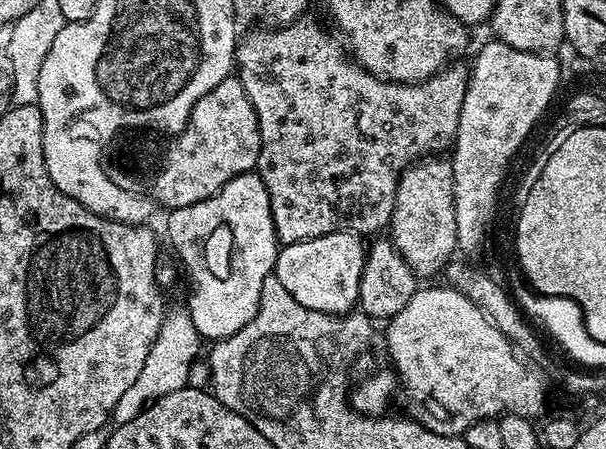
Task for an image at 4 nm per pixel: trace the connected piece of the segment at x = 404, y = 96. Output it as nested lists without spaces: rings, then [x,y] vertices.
[[[300,18],[292,21],[291,24],[261,30],[265,32],[251,32],[244,40],[242,37],[235,46],[234,67],[237,69],[241,86],[245,86],[245,94],[249,94],[249,102],[257,114],[257,122],[261,130],[261,154],[257,171],[259,177],[265,182],[265,190],[269,190],[269,206],[280,245],[305,242],[309,238],[321,238],[325,234],[334,232],[354,232],[363,238],[382,233],[379,231],[382,228],[384,231],[391,222],[400,174],[416,160],[431,153],[442,153],[439,152],[442,148],[452,147],[461,118],[461,106],[465,102],[469,75],[466,67],[462,68],[459,62],[455,62],[436,76],[431,76],[428,80],[420,80],[417,84],[397,84],[394,80],[383,80],[380,76],[374,76],[372,72],[364,70],[360,64],[356,64],[340,41],[339,45],[321,25],[307,19]]]

